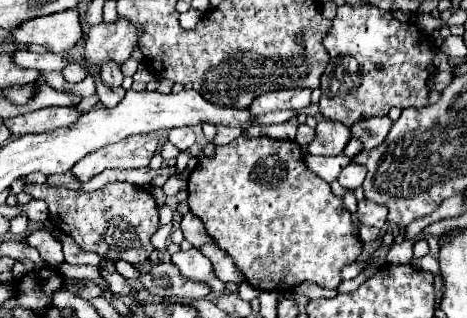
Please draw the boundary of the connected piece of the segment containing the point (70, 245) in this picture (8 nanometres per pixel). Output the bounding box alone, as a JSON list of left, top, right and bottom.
[59,232,103,266]

